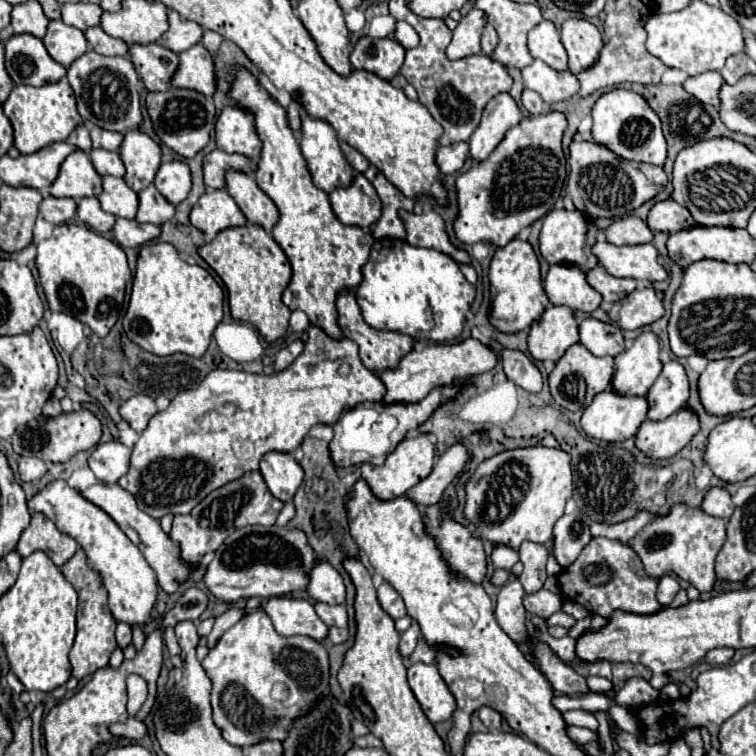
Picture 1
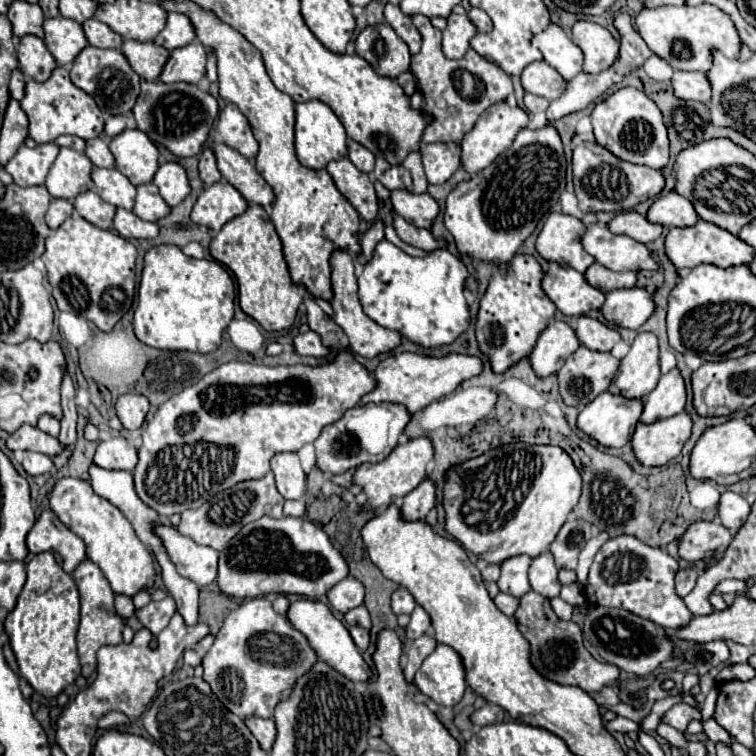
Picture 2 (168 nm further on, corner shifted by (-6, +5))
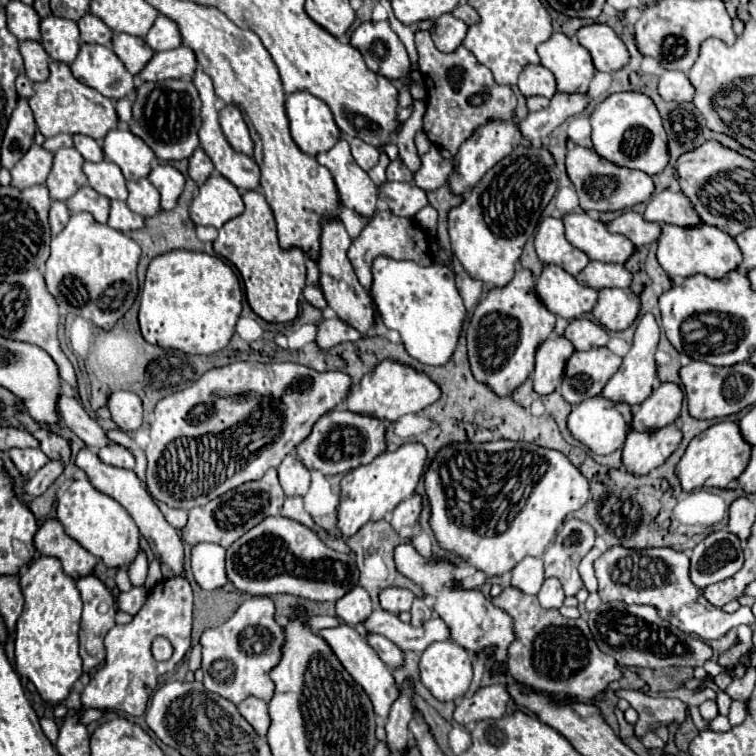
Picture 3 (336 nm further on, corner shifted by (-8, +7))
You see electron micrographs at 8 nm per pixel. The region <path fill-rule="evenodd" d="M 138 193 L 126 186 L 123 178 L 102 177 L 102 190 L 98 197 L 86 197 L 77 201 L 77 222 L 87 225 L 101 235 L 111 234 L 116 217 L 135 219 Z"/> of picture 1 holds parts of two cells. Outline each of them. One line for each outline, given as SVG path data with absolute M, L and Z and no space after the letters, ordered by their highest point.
M102 177L102 190L98 195L101 209L118 218L135 219L138 208L138 193L126 186L123 178Z
M86 197L77 201L77 222L87 225L101 235L111 234L116 216L101 209L98 197Z

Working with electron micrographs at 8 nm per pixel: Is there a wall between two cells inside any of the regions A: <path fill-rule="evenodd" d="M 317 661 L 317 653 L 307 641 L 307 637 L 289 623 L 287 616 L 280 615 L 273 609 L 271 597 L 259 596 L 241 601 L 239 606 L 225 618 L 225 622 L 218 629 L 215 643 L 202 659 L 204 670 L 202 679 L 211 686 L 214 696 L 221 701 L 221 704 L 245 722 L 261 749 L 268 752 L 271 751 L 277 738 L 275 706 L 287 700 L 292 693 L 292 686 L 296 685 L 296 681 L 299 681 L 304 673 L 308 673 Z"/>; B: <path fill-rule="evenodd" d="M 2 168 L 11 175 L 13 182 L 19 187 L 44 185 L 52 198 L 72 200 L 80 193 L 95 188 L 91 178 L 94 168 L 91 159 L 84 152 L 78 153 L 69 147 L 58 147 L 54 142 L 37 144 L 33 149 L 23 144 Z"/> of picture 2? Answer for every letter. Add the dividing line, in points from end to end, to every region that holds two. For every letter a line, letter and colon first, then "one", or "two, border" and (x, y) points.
A: two, border (273, 718), (248, 716), (243, 721)
B: two, border (59, 147), (54, 161), (46, 174), (44, 184)

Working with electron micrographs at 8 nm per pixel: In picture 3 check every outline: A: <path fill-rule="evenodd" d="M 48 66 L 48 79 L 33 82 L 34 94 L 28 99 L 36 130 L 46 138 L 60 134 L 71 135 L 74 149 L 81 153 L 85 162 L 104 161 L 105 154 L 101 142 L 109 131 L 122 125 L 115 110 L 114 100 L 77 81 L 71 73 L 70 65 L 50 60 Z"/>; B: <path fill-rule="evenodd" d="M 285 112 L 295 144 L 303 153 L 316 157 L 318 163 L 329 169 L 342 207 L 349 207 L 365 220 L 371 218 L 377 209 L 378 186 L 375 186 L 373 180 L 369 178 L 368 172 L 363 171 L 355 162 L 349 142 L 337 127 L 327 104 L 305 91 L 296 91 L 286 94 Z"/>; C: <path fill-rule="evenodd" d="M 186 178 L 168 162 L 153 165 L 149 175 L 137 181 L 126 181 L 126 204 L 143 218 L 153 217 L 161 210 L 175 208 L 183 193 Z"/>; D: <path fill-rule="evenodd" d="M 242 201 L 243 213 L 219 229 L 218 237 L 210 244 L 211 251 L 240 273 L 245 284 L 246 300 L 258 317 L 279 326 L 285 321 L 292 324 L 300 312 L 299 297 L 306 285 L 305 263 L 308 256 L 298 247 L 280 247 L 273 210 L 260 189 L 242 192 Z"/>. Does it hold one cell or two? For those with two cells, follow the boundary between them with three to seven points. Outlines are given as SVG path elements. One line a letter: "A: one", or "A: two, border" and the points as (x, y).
A: two, border (71, 135), (75, 133), (86, 134), (100, 143)
B: two, border (343, 135), (329, 148), (319, 152), (316, 156)
C: two, border (145, 178), (158, 192), (159, 203), (162, 209)
D: one

